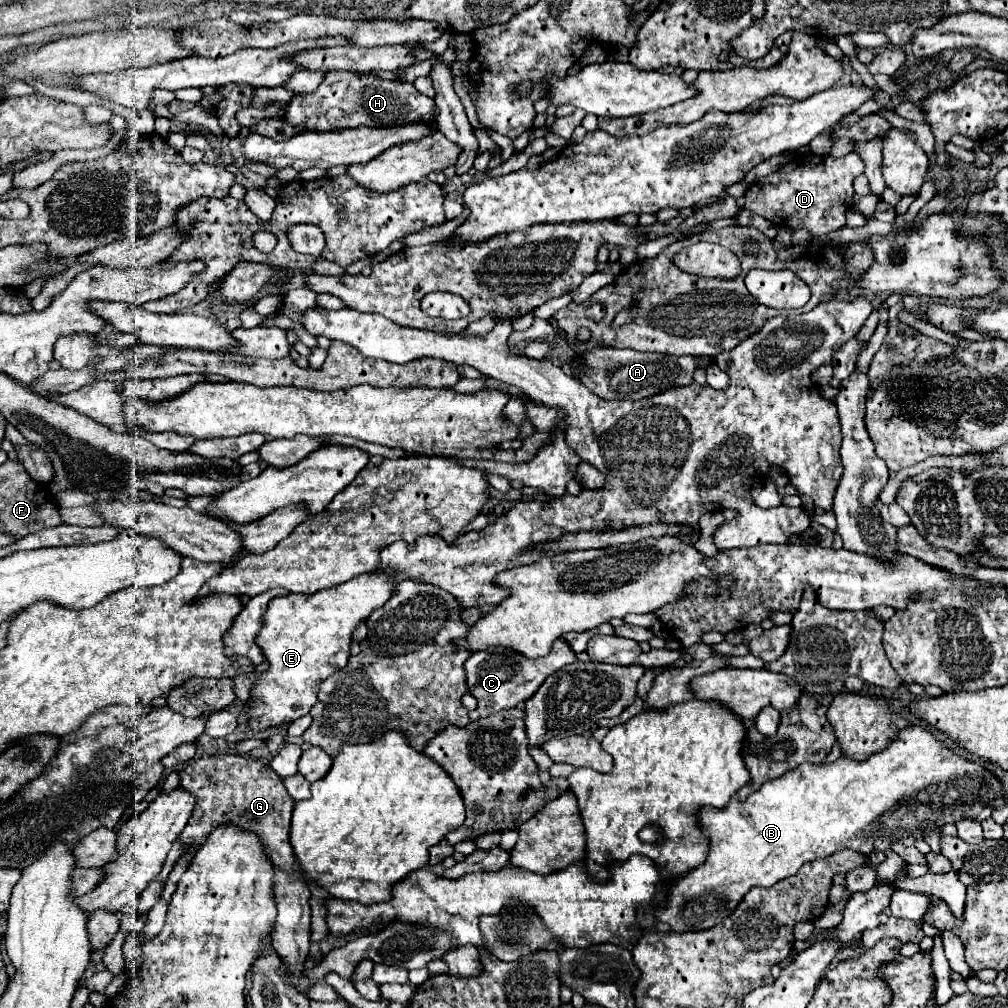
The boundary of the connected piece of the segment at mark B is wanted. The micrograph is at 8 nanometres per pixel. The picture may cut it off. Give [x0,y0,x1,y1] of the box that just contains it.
[656,726,1002,932]

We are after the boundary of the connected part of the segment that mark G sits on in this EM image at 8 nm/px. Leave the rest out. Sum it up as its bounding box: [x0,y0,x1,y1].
[178,756,296,872]

